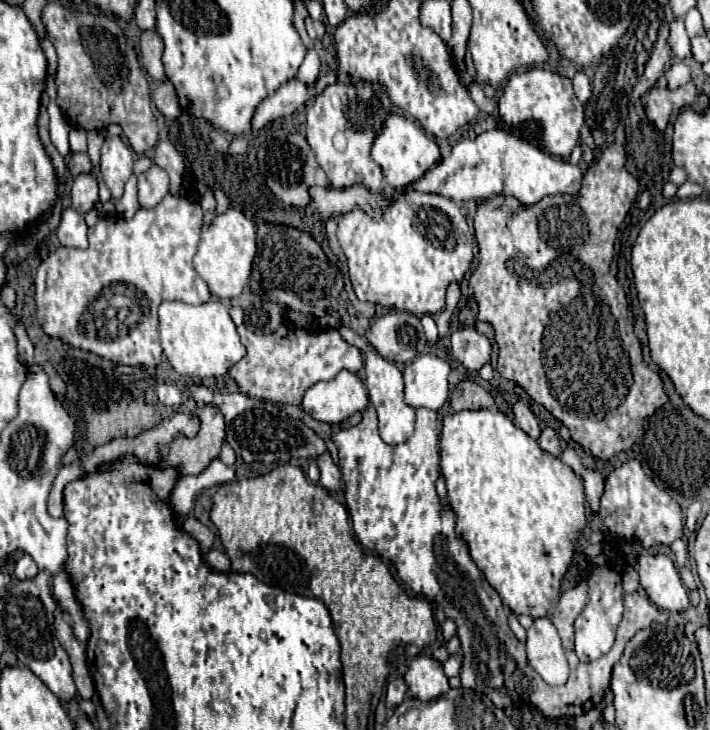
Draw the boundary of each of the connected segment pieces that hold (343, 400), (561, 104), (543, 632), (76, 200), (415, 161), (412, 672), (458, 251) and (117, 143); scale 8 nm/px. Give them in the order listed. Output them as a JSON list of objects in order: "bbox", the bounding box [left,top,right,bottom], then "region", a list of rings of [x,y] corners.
[{"bbox":[303,370,367,424],"region":[[[343,370],[333,380],[317,382],[303,394],[303,410],[319,422],[341,424],[351,414],[361,412],[367,406],[367,388],[363,382]]]},{"bbox":[499,68,583,158],"region":[[[529,68],[527,72],[515,72],[505,80],[499,98],[499,116],[509,128],[521,132],[533,124],[533,140],[537,140],[545,152],[569,158],[583,126],[583,104],[577,100],[569,76],[545,68]]]},{"bbox":[527,618,569,686],"region":[[[537,618],[527,630],[529,664],[551,686],[561,686],[569,678],[569,666],[557,628],[549,618]]]},{"bbox":[71,174,99,214],"region":[[[79,174],[73,180],[71,186],[71,202],[73,208],[81,214],[89,212],[93,208],[93,204],[99,198],[99,188],[97,188],[97,178],[93,174]]]},{"bbox":[371,114,441,188],"region":[[[389,114],[381,130],[377,132],[377,140],[373,140],[371,158],[375,164],[381,166],[385,184],[389,184],[391,188],[403,188],[419,180],[427,172],[427,168],[441,158],[441,150],[435,138],[429,136],[419,124],[409,122],[407,118],[397,116],[397,114]]]},{"bbox":[403,656,449,700],"region":[[[427,656],[413,658],[403,678],[407,682],[407,694],[417,696],[419,700],[433,700],[449,690],[449,682],[447,676],[443,674],[443,666],[435,658],[427,658]]]},{"bbox":[337,192,473,316],"region":[[[409,192],[395,200],[381,220],[371,220],[361,210],[353,210],[337,222],[337,238],[347,256],[349,276],[357,298],[391,310],[411,312],[415,316],[441,312],[445,308],[445,292],[449,284],[461,284],[473,262],[471,230],[461,206],[438,194]]]},{"bbox":[101,138,133,200],"region":[[[105,138],[101,146],[101,176],[107,188],[113,194],[113,200],[119,200],[123,194],[123,186],[129,180],[133,170],[131,150],[125,146],[121,138]]]}]

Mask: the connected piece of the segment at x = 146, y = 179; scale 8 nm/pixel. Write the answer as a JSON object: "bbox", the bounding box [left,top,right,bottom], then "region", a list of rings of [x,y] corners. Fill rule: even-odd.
{"bbox":[137,164,169,208],"region":[[[153,164],[147,172],[139,174],[137,178],[139,190],[139,204],[141,208],[153,208],[161,202],[161,198],[169,192],[169,182],[165,182],[165,170]]]}

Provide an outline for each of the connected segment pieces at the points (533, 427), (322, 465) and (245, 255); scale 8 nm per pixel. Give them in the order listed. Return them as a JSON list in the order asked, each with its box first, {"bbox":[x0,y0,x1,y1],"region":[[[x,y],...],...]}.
[{"bbox":[513,400,541,440],"region":[[[521,400],[515,402],[515,404],[513,404],[513,414],[515,414],[515,422],[517,422],[533,440],[537,440],[541,428],[539,428],[537,418],[535,418],[535,414],[531,412],[529,404],[527,404],[527,402],[521,402]]]},{"bbox":[317,452,343,490],"region":[[[325,452],[321,456],[317,456],[317,466],[321,472],[321,486],[327,490],[343,490],[343,480],[341,480],[341,472],[339,468],[333,464],[331,454]]]},{"bbox":[193,206,255,298],"region":[[[231,206],[223,214],[217,214],[209,226],[203,226],[199,250],[193,258],[193,268],[207,282],[213,296],[235,298],[243,292],[243,288],[249,282],[253,258],[255,258],[255,224],[243,212]]]}]

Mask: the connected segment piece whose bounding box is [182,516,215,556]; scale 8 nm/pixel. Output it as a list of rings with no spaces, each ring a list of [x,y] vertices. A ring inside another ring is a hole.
[[[192,516],[192,519],[186,519],[183,522],[182,529],[201,544],[201,554],[203,556],[212,548],[215,538],[214,532],[200,523],[194,516]]]

